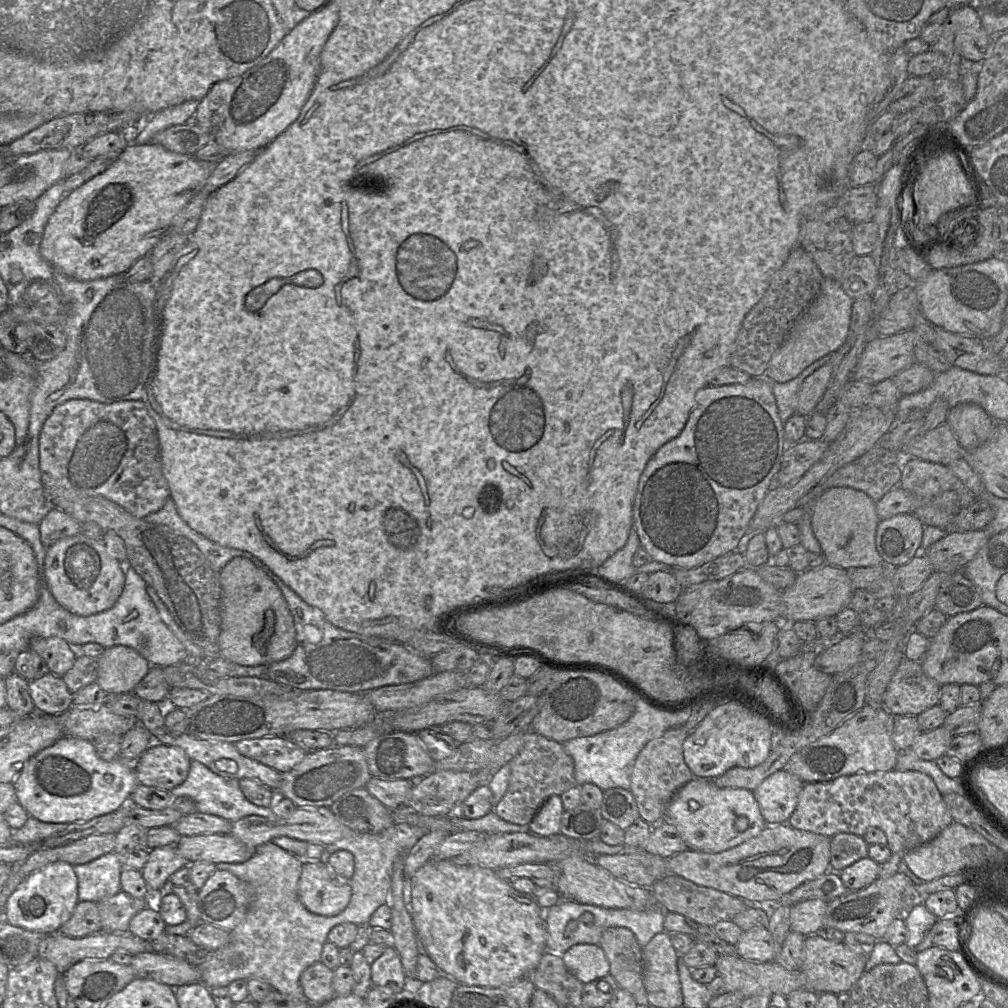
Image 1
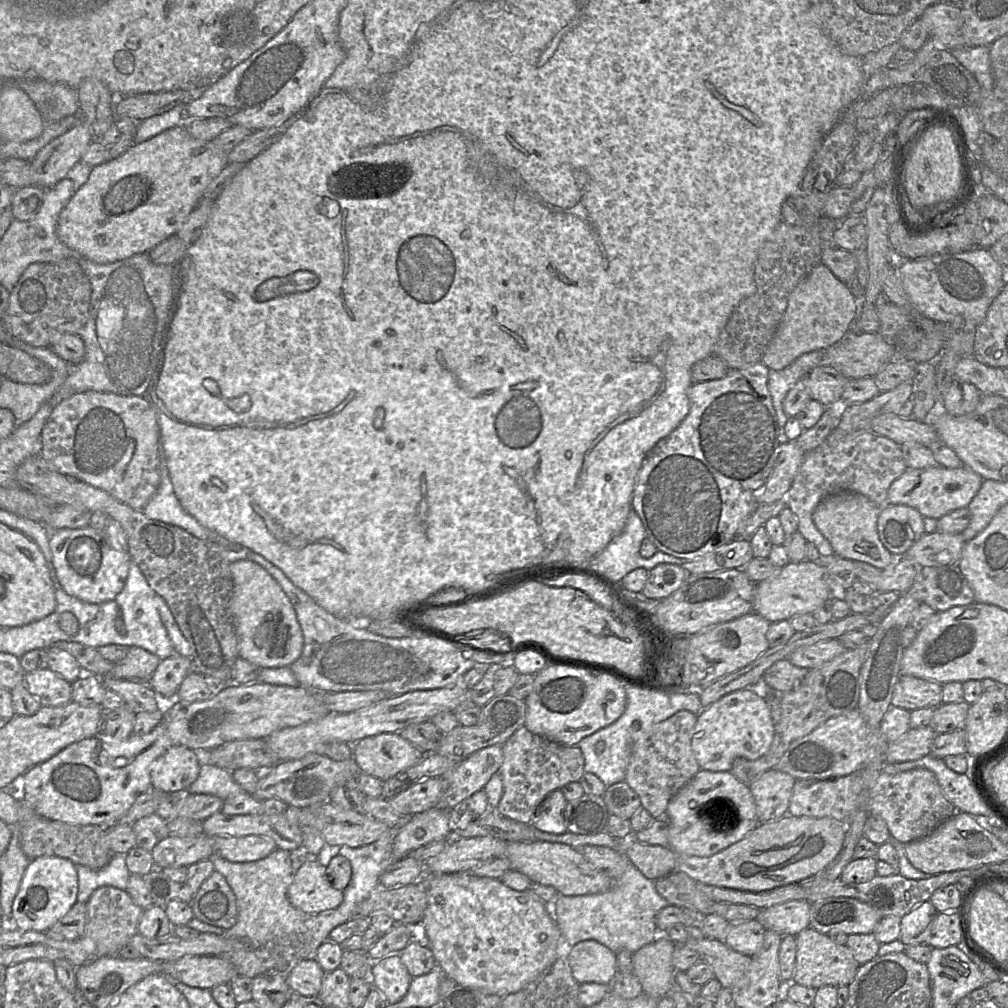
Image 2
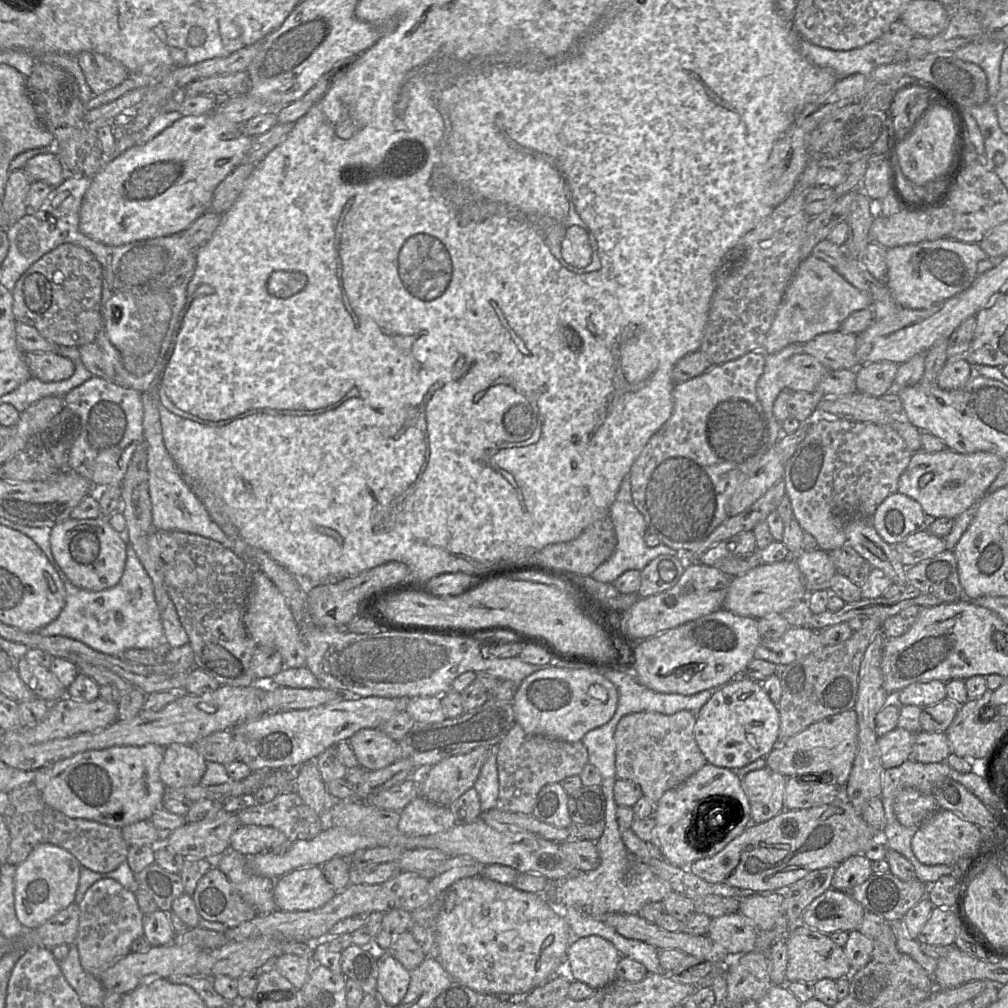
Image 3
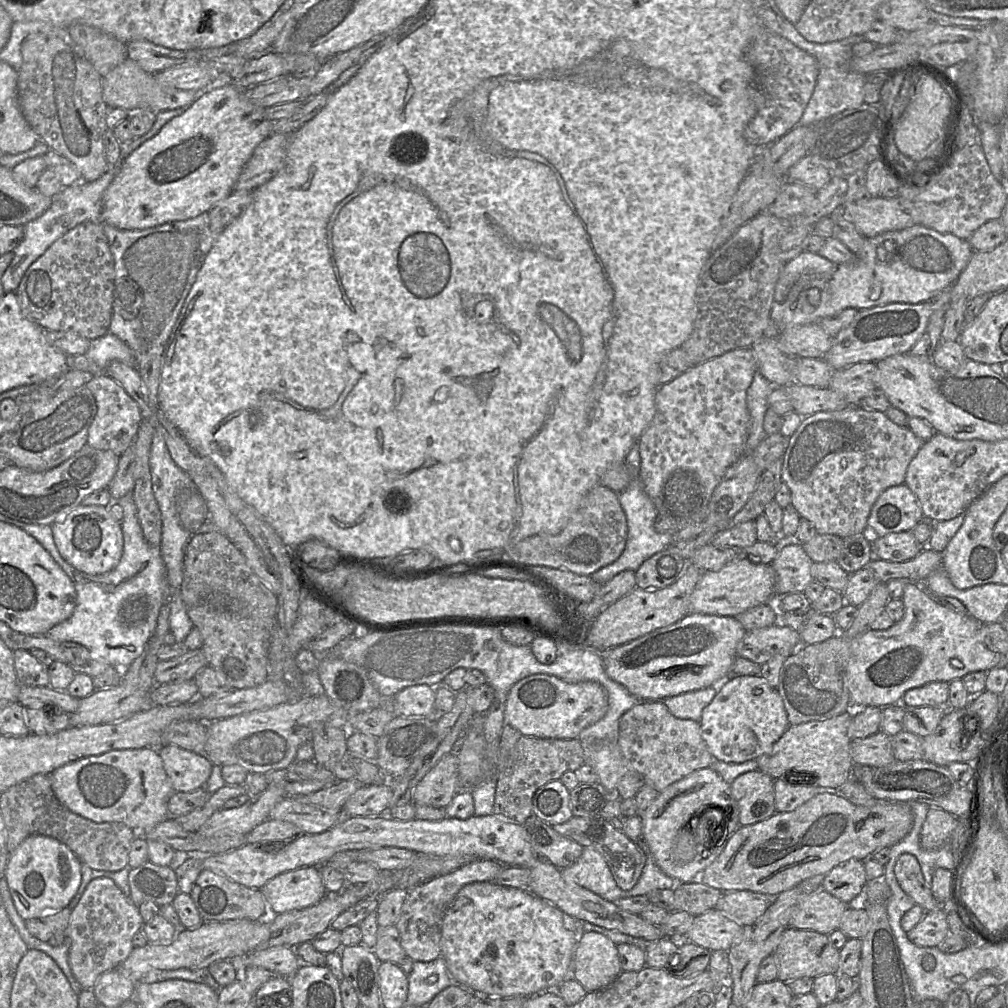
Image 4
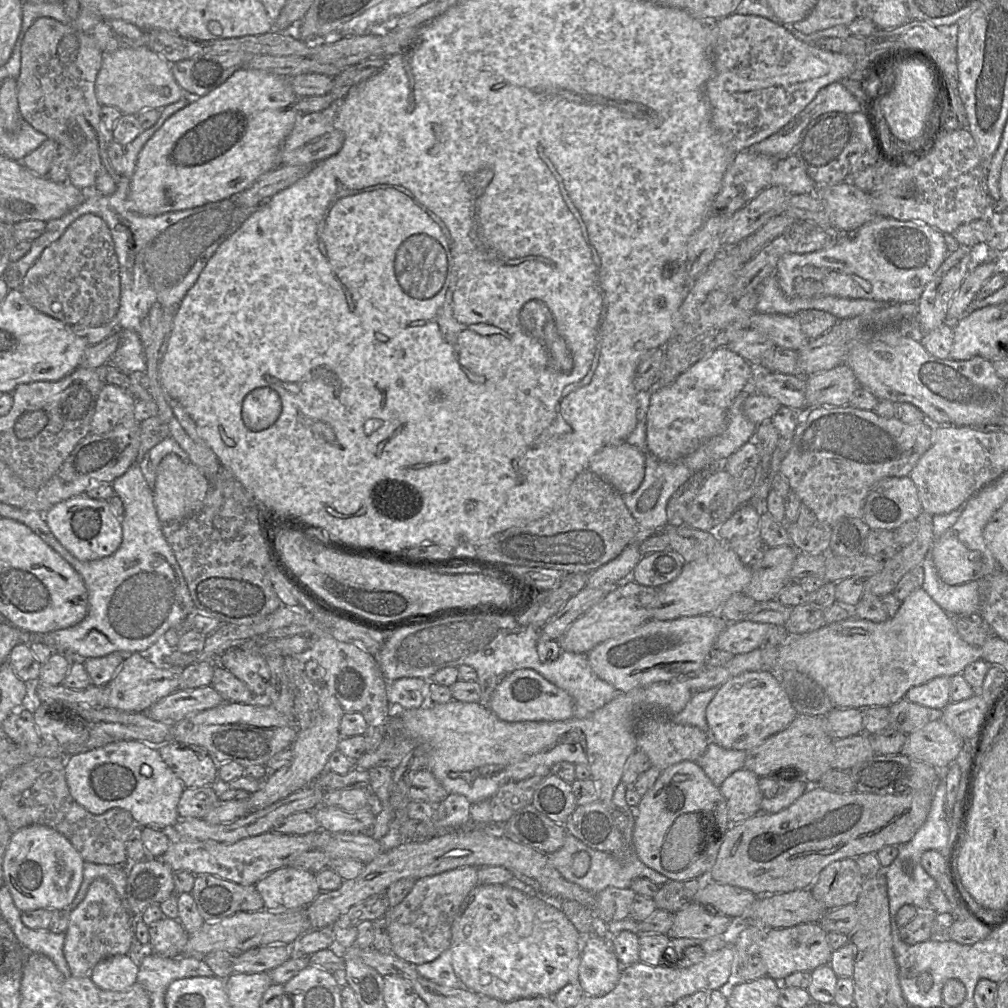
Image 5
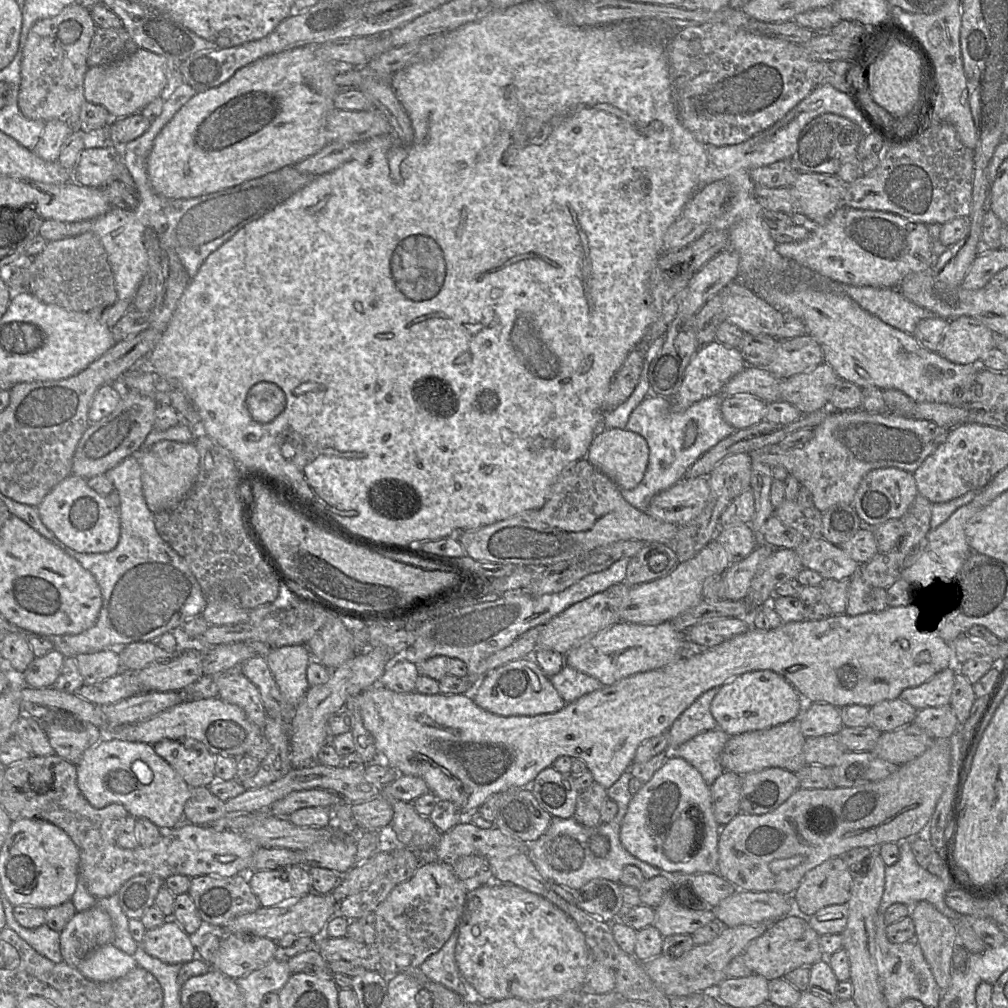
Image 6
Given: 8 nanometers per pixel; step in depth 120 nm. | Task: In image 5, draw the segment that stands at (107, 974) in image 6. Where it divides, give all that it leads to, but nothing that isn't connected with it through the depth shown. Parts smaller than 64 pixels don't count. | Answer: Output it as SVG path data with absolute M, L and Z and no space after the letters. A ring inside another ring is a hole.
M115 955L99 962L91 974L101 989L124 991L137 982L139 966L127 955Z

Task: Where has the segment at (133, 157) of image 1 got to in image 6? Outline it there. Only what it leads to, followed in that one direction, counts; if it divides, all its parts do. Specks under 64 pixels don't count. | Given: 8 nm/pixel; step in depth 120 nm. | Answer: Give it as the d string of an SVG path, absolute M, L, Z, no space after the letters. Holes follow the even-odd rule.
M300 46L258 59L223 84L194 95L154 140L147 173L155 192L169 199L204 196L295 165L324 148L329 144L326 120L339 93L333 62L317 56L312 46Z

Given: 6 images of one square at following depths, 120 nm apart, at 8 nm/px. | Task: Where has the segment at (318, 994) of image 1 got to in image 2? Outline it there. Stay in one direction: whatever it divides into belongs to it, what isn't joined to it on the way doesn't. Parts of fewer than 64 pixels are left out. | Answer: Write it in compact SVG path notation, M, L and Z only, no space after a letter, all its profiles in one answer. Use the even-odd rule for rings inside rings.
M312 956L297 962L287 973L286 981L292 992L302 996L318 996L325 971Z

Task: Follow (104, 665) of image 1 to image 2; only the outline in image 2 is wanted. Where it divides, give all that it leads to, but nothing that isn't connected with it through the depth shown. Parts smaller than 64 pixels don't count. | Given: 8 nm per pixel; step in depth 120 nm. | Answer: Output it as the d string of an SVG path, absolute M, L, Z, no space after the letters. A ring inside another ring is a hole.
M129 647L127 655L114 664L104 677L148 681L157 668L160 658L140 647Z

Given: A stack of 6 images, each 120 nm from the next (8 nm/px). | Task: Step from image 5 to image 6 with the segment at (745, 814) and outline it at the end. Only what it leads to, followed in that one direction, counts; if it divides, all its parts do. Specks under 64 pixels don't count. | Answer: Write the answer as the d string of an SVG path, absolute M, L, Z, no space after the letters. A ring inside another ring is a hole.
M724 771L710 786L714 816L721 826L740 813L742 776Z

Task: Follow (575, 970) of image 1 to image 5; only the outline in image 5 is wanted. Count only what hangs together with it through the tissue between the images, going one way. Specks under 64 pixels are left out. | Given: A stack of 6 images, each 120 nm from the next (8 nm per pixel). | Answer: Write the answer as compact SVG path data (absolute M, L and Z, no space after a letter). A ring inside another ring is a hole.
M593 933L583 936L578 971L578 985L583 992L594 997L608 994L617 985L621 971L610 939Z

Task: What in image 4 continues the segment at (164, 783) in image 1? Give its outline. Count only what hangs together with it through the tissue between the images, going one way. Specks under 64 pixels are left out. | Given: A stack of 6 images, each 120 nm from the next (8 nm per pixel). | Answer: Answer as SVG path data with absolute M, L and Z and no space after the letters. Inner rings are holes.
M174 744L161 745L158 752L174 792L190 792L205 786L213 767L206 755Z

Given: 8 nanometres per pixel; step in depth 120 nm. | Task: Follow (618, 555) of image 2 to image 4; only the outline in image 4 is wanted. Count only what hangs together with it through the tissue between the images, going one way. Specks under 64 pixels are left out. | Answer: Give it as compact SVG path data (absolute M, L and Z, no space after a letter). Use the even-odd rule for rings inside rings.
M639 441L631 448L626 456L625 465L630 474L630 483L628 487L621 493L617 493L619 502L627 519L627 541L621 556L613 563L602 567L594 572L590 577L598 584L604 584L614 578L622 571L630 570L636 572L644 561L652 557L654 554L668 549L668 546L674 541L673 534L675 529L670 529L665 533L658 533L655 530L655 520L658 516L657 509L651 499L644 491L643 484L639 477L640 471L640 454Z

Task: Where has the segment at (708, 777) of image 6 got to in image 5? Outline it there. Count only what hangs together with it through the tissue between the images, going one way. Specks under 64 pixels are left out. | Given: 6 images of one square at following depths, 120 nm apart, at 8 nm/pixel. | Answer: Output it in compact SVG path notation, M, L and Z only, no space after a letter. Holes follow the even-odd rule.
M710 740L705 752L696 763L719 788L732 773L744 768L745 759L745 751L725 749Z

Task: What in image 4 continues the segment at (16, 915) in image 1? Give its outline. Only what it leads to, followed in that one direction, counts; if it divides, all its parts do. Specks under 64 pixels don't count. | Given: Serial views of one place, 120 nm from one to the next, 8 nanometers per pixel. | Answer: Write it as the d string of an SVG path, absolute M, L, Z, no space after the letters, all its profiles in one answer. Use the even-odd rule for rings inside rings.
M31 835L10 853L4 877L18 914L28 920L50 914L49 909L60 911L69 905L82 881L81 861L57 839Z

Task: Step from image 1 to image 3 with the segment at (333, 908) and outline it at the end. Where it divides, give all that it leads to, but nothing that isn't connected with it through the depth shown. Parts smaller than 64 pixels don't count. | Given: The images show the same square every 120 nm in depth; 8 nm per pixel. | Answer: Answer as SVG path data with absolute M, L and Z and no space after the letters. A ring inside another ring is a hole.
M307 866L278 878L273 894L278 910L294 912L319 908L330 901L336 891L321 866Z

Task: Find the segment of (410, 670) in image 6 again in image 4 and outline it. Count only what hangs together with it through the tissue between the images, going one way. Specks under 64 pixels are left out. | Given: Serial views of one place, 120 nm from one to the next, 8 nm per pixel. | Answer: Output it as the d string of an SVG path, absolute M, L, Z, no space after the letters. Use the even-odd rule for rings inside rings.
M413 685L402 689L393 698L395 712L403 716L434 717L435 709L434 688L426 685Z

